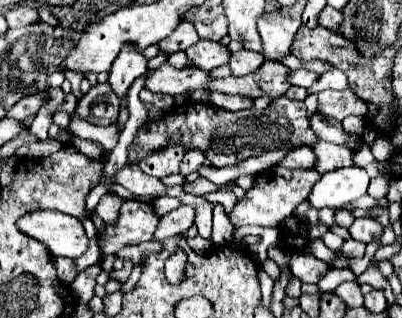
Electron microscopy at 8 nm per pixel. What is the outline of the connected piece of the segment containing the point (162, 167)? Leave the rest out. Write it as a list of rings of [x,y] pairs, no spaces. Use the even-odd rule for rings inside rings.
[[[169,144],[169,148],[163,148],[161,152],[153,152],[153,156],[145,156],[139,162],[139,168],[155,178],[163,178],[169,174],[177,174],[179,172],[179,164],[185,156],[185,148],[181,148],[181,144]]]

